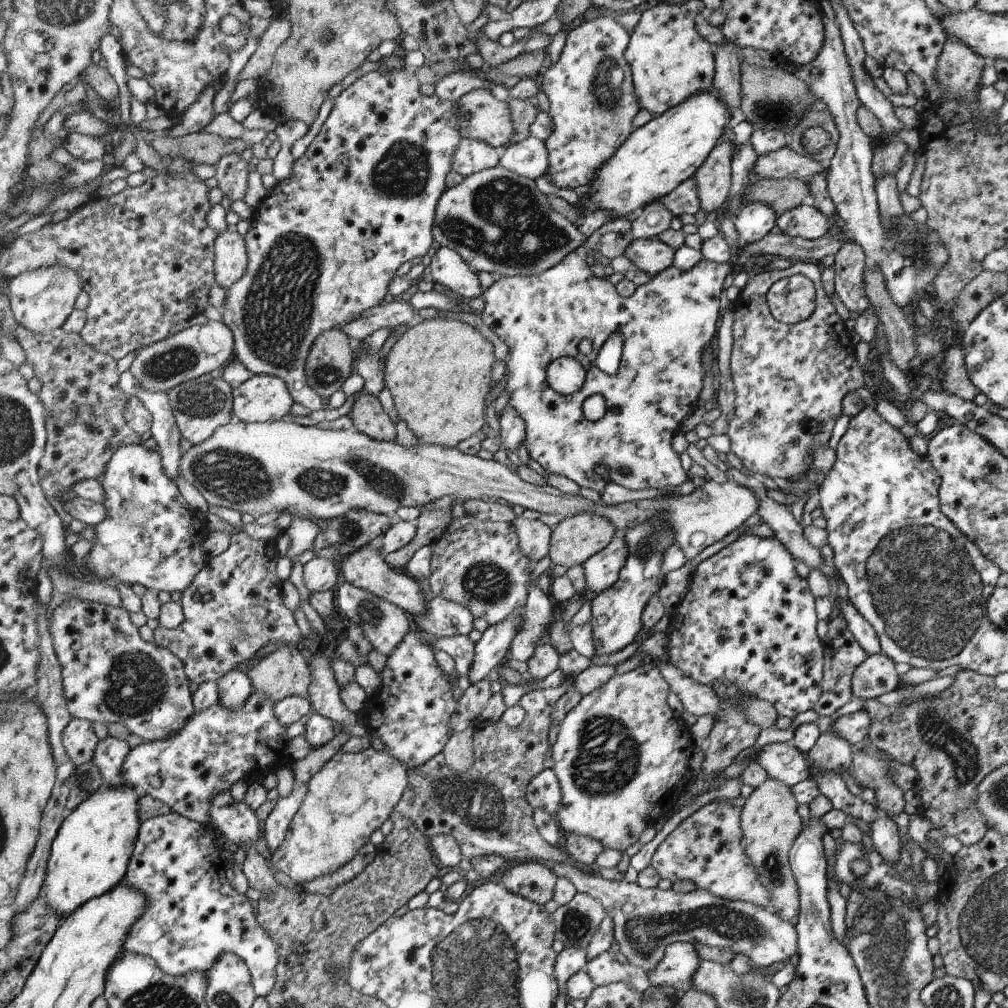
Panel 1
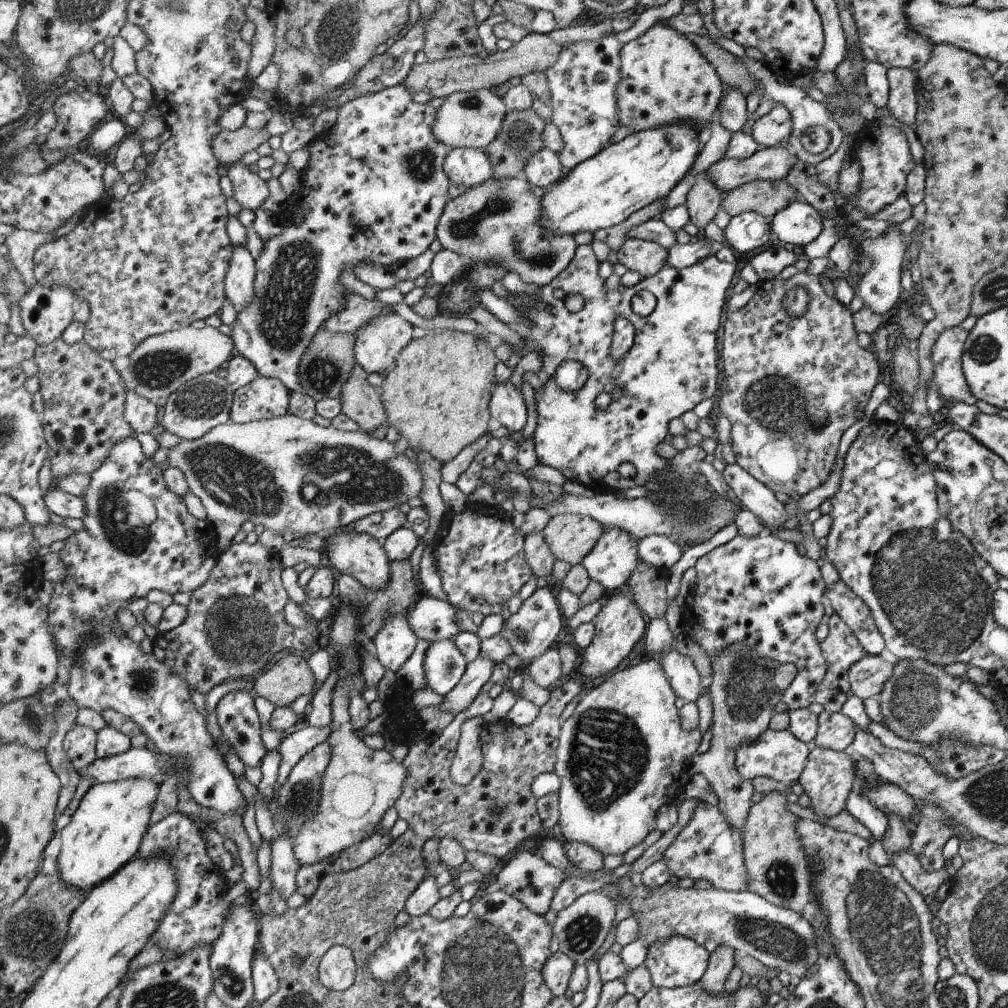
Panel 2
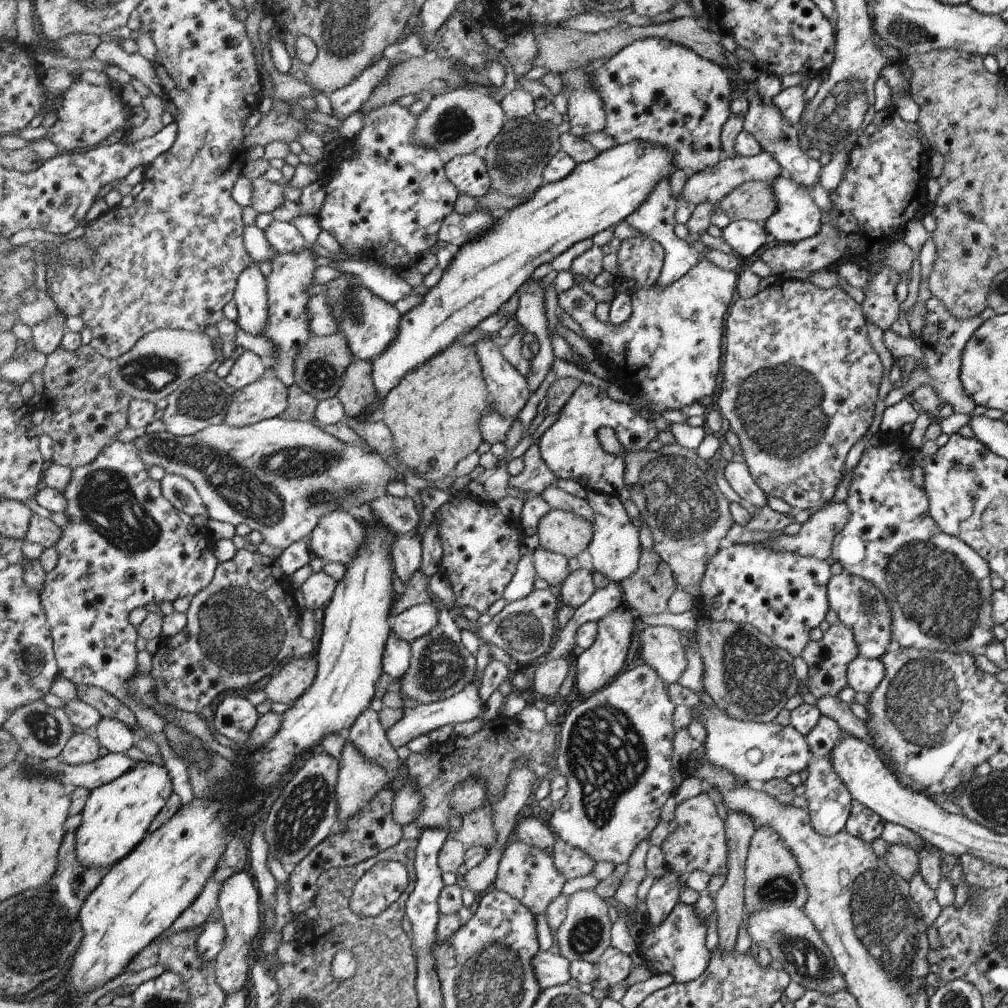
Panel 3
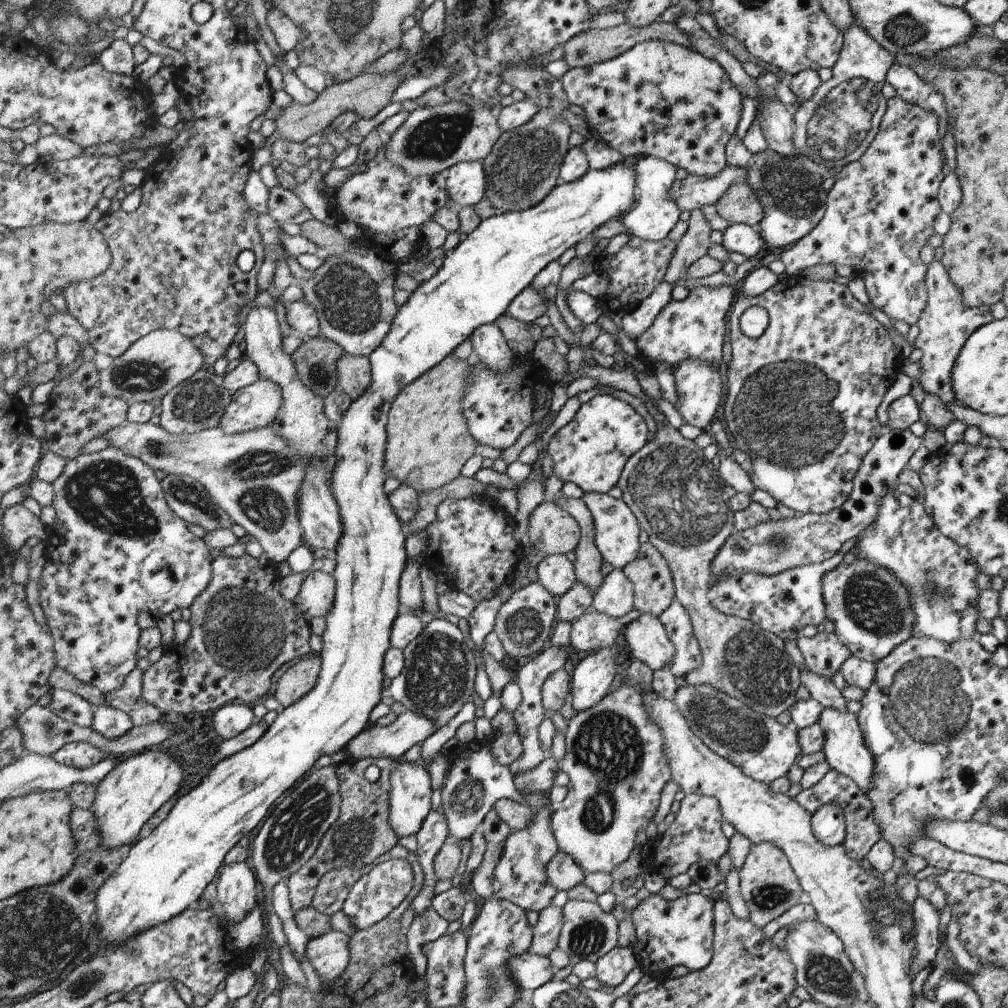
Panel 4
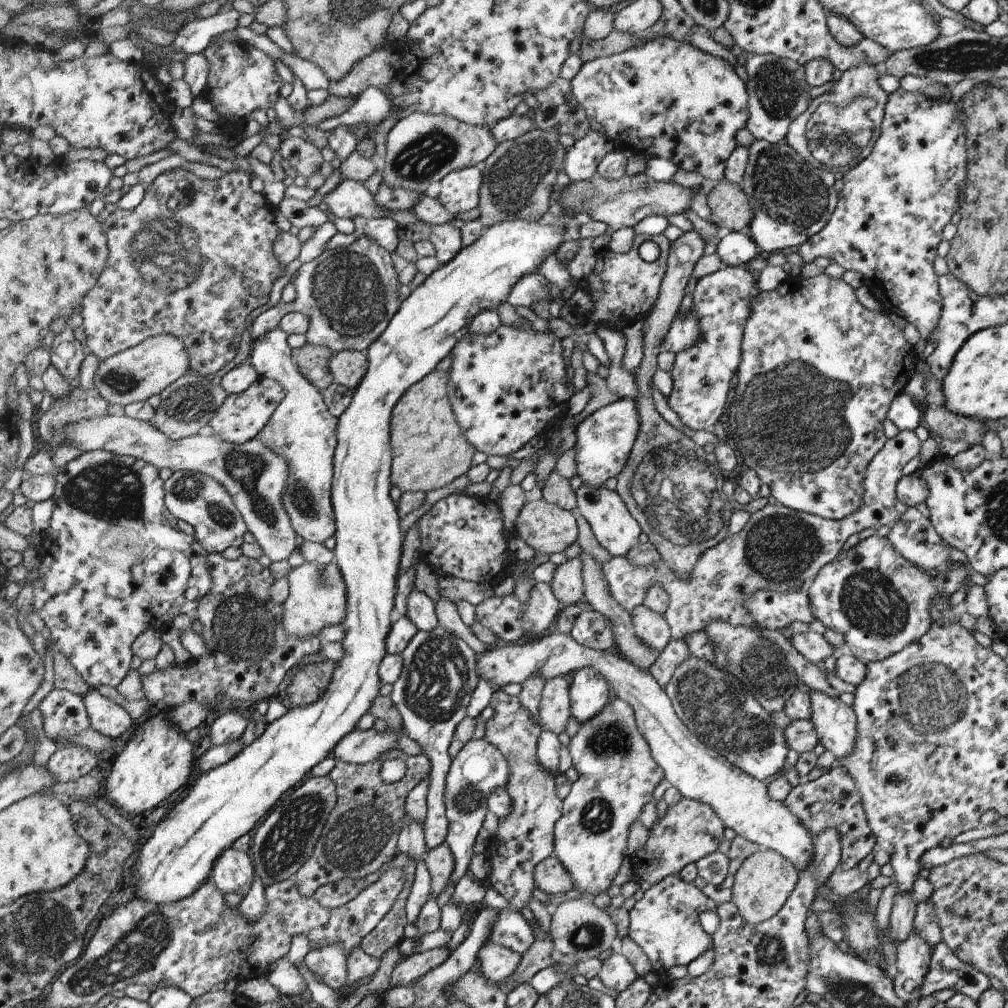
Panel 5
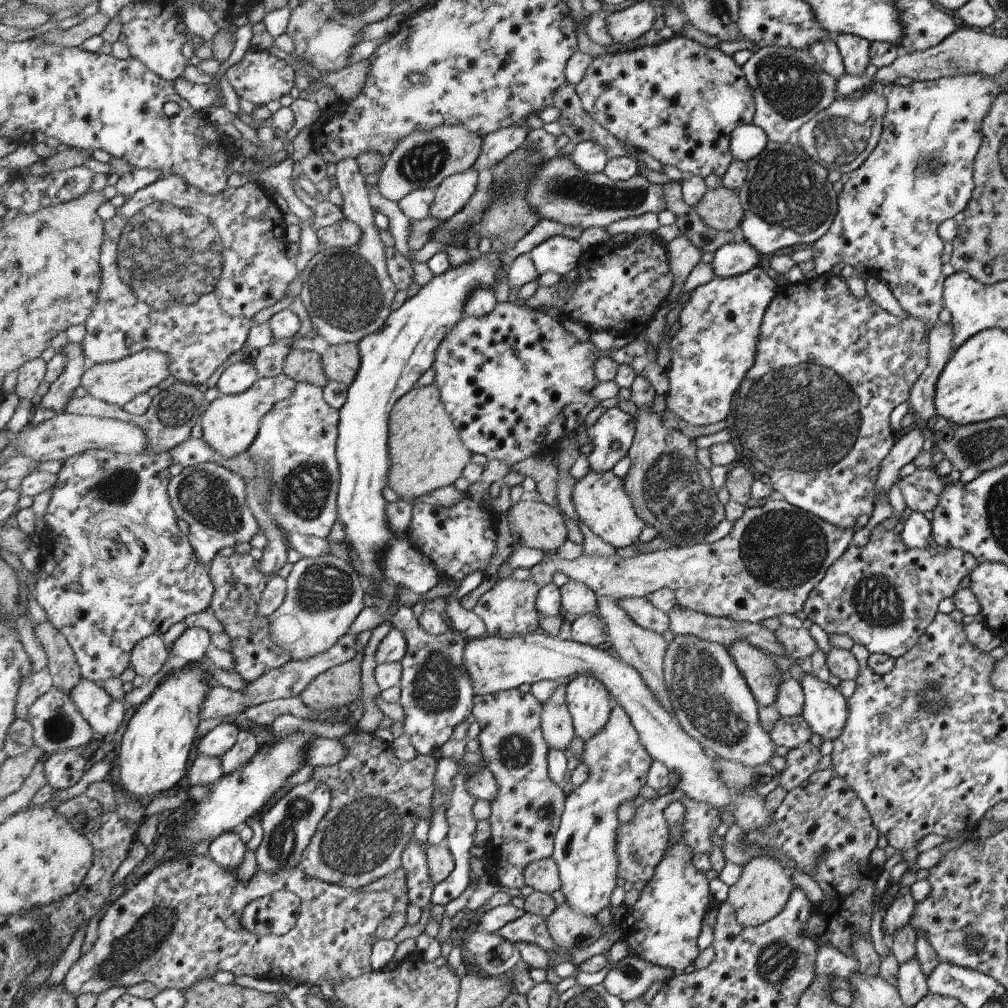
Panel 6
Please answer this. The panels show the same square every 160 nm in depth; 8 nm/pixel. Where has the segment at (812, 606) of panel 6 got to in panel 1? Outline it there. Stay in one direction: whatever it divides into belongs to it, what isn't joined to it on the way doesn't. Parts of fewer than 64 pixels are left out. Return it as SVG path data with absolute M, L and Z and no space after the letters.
M845 595L833 596L835 598L833 601L836 608L841 612L840 615L846 621L850 632L856 638L858 644L867 652L868 656L880 653L881 641L873 625L861 615L861 612L858 612L858 609Z

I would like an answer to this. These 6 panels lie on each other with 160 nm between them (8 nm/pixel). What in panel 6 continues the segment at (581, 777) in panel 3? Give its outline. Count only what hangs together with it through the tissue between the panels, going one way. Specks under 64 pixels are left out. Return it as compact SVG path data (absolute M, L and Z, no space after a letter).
M616 706L605 727L592 736L590 740L584 741L584 752L582 763L588 768L588 778L582 786L574 789L567 796L565 808L561 816L560 825L554 834L553 856L561 876L561 891L566 897L566 904L574 910L580 910L586 916L594 916L602 911L602 908L610 906L610 896L617 887L618 877L618 818L616 808L620 802L630 802L638 797L638 790L646 784L646 772L652 764L652 757L644 750L645 746L640 744L641 736L634 729L628 713L622 706Z

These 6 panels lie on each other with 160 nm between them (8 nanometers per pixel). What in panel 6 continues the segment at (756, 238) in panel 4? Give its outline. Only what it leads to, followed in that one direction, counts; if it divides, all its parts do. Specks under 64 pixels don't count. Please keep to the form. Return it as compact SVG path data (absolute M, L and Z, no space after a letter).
M730 242L714 254L711 264L716 276L729 278L749 272L758 262L758 252L748 242Z

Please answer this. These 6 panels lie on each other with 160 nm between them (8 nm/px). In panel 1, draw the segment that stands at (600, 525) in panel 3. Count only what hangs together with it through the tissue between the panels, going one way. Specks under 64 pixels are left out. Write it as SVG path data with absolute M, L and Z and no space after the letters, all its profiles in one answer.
M618 533L608 546L582 564L588 588L597 593L609 589L618 580L628 557L627 542L623 534Z

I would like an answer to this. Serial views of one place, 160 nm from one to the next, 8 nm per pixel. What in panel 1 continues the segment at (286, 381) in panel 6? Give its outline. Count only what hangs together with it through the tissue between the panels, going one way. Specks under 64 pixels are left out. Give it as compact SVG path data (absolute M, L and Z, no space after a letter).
M253 375L233 390L234 416L245 423L263 423L290 416L293 395L281 378Z

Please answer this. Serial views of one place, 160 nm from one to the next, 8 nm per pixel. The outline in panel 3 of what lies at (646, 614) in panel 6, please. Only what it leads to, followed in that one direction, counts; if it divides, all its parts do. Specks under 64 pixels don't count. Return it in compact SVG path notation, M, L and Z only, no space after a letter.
M669 625L647 626L639 634L641 657L666 685L676 683L687 665L680 631Z

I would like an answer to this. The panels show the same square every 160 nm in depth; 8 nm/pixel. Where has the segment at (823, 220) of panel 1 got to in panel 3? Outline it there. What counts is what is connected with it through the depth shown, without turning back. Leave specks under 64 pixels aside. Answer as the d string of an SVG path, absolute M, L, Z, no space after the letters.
M784 172L778 175L770 185L776 197L777 208L774 214L765 220L766 232L770 232L781 244L800 243L801 240L818 234L821 230L822 211L814 202L811 190L797 183Z

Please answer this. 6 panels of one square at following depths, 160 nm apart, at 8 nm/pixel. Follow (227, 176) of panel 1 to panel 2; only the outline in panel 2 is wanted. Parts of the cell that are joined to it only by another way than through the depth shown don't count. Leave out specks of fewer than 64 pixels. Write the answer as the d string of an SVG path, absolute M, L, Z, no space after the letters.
M240 162L229 165L227 173L233 184L233 197L242 209L259 209L271 194L268 183Z

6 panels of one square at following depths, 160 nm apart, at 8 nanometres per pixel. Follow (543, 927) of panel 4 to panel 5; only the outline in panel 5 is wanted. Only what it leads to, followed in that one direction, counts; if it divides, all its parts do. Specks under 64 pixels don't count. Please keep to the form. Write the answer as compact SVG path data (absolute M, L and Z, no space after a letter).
M541 926L535 931L535 942L524 955L521 955L521 961L518 963L516 970L511 972L504 982L494 983L493 985L496 988L508 992L519 984L529 983L537 972L554 964L550 957L550 953L554 950L553 944L549 934L542 932L540 929Z

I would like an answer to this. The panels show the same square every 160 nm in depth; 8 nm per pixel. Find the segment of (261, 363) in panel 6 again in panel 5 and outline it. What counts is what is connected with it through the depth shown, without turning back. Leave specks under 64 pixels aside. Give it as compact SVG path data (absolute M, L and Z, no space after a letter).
M276 328L254 339L251 344L250 360L256 373L262 379L277 380L286 391L284 402L273 412L258 438L289 463L283 504L299 540L323 543L334 534L333 456L336 454L337 423L340 421L330 414L321 390L301 374L286 340L288 333Z

